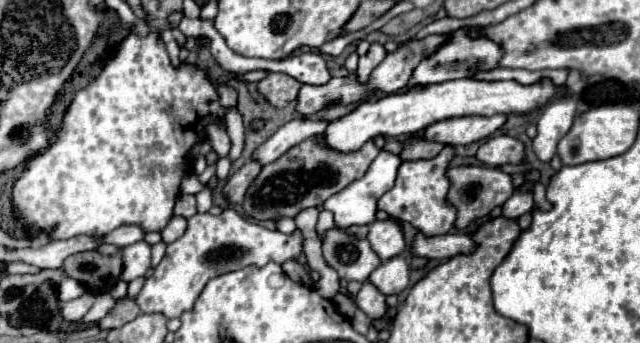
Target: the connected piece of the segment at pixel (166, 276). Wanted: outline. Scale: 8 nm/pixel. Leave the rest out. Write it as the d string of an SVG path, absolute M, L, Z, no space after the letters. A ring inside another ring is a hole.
M226 208L222 214L212 216L212 214L194 214L192 218L188 218L188 228L186 232L172 244L168 244L166 256L162 258L162 262L154 268L152 276L146 278L140 294L136 296L136 304L140 308L142 314L164 314L166 318L180 318L182 312L192 310L196 298L200 296L200 292L204 290L206 282L214 276L226 274L226 272L234 272L240 270L244 266L266 266L268 262L286 262L286 260L294 260L298 258L298 254L302 254L302 234L300 230L296 230L296 234L286 236L278 230L266 230L260 224L252 224L246 218L242 218L238 212L234 212L232 208Z

